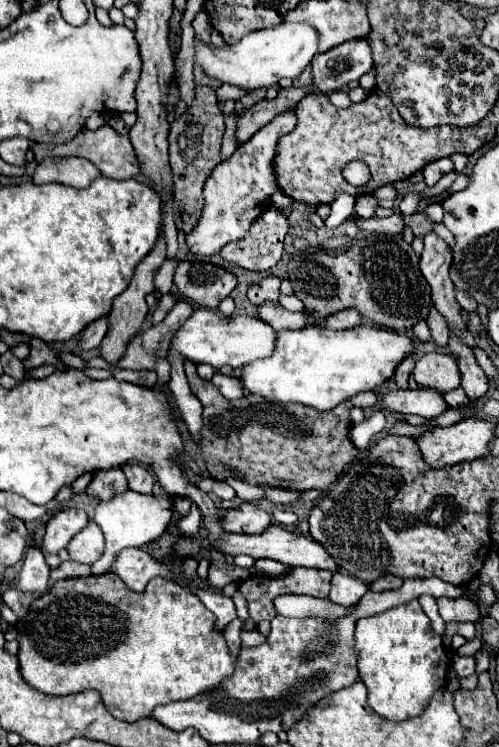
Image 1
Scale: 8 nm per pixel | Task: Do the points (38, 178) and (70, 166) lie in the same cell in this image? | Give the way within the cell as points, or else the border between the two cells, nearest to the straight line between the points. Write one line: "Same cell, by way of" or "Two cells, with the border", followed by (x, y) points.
Same cell, by way of (54, 167)

